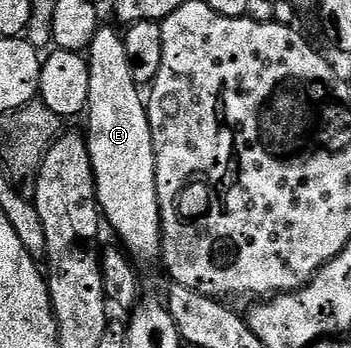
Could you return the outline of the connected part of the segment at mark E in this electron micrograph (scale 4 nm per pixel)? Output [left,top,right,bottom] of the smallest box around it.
[85,25,163,264]

